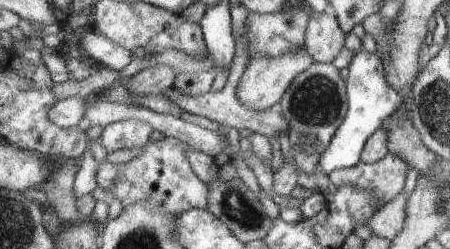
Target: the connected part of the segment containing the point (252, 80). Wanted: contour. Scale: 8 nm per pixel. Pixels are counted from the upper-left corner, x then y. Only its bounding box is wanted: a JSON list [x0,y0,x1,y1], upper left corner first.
[237,49,316,110]

